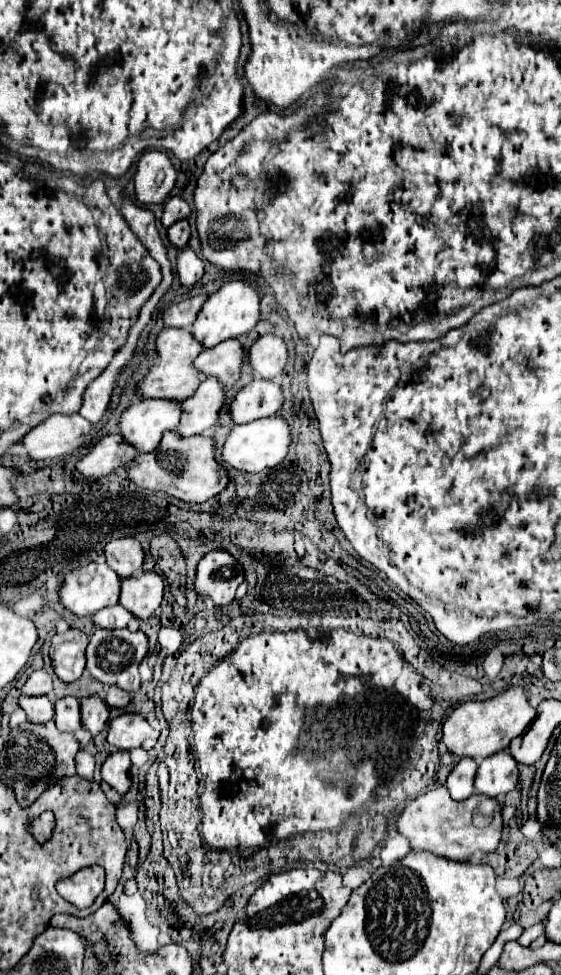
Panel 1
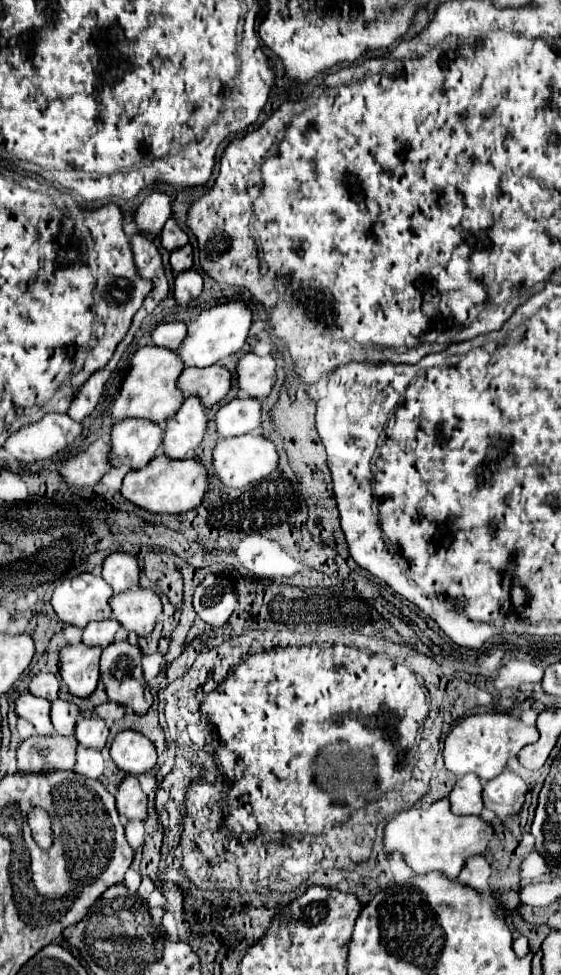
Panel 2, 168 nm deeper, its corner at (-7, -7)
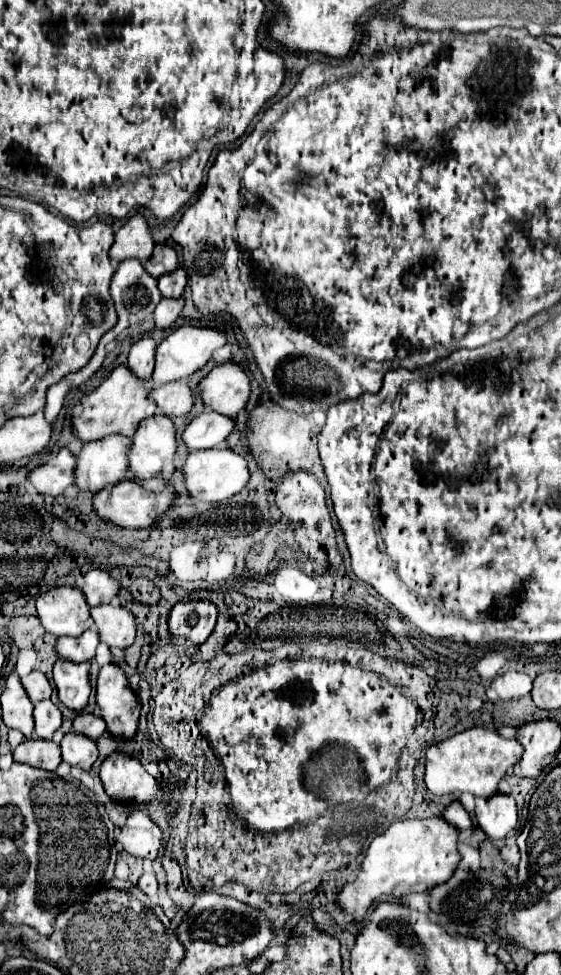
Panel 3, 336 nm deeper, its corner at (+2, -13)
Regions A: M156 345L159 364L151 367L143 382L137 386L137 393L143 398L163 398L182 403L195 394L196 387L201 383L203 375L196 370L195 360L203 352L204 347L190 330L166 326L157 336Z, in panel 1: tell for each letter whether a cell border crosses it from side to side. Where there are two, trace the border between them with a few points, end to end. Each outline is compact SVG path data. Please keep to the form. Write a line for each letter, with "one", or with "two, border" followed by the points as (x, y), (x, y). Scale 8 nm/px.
A: one

